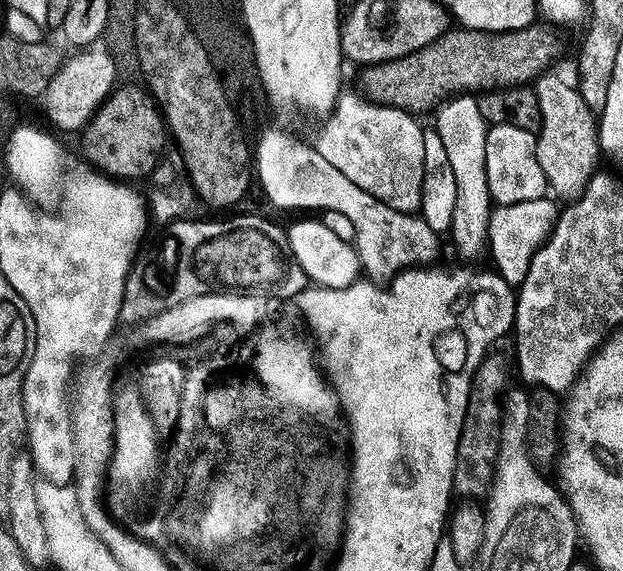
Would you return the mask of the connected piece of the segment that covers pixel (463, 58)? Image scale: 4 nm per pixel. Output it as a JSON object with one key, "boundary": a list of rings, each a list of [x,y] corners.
{"boundary":[[[533,25],[513,31],[470,31],[449,29],[444,35],[406,57],[385,63],[369,63],[360,75],[365,99],[417,113],[440,106],[457,93],[483,93],[500,87],[523,87],[531,84],[560,55],[560,39],[548,25]]]}

